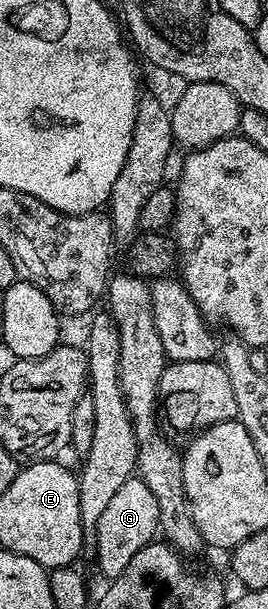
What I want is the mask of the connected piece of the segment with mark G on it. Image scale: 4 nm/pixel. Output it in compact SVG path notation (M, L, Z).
M134 475L127 483L123 483L123 487L119 487L119 491L115 491L97 524L97 565L105 579L118 577L127 567L127 563L131 563L131 559L135 559L135 555L139 555L143 547L151 544L158 533L159 503L155 503L151 487L147 487L140 476Z

